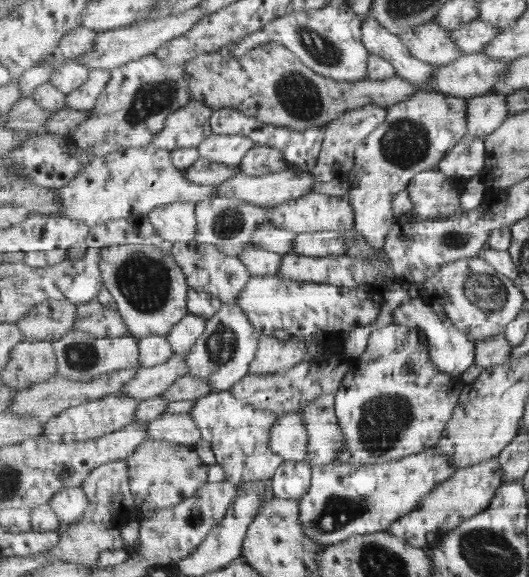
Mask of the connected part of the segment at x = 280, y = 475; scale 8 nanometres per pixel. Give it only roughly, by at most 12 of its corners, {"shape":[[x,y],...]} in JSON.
{"shape":[[284,460],[275,496],[302,499],[312,485],[307,461]]}

